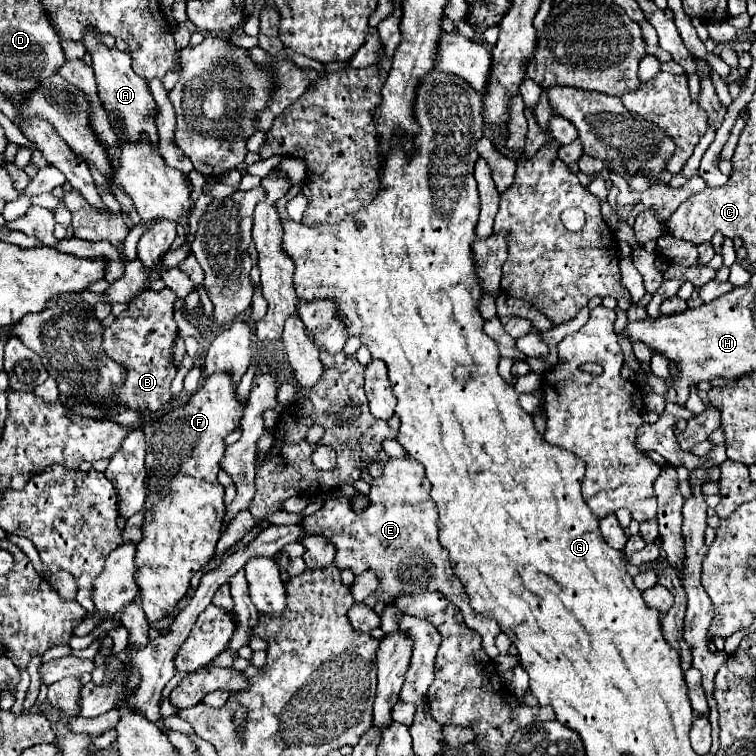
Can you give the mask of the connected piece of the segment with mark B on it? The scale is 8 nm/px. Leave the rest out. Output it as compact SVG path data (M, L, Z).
M163 289L161 293L143 291L127 309L115 319L111 327L105 329L103 351L119 365L125 367L127 379L115 389L115 395L121 405L137 411L159 411L169 409L171 381L177 373L173 361L173 343L177 339L177 323L173 319L175 293Z

